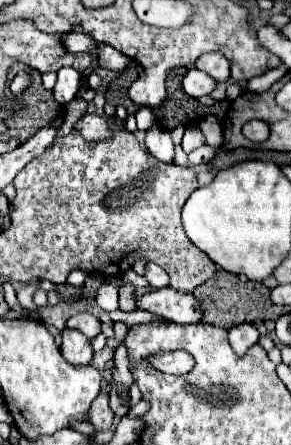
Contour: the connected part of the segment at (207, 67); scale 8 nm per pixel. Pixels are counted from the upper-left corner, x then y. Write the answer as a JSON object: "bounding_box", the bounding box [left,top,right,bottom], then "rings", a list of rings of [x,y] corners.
{"bounding_box":[195,53,229,81],"rings":[[[205,53],[195,61],[195,67],[209,73],[215,81],[227,81],[229,79],[229,61],[227,57],[219,53]]]}

